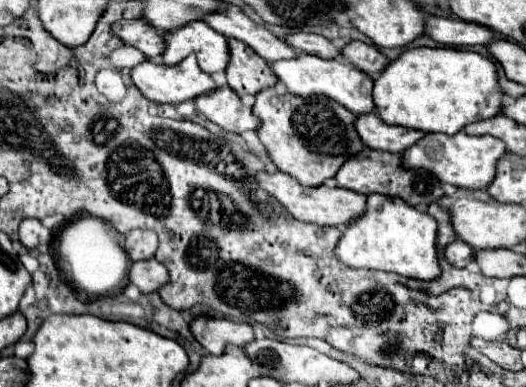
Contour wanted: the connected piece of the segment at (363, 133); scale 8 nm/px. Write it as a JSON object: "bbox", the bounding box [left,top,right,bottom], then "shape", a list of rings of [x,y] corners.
{"bbox":[354,112,424,154],"shape":[[[376,112],[358,114],[354,120],[354,128],[356,128],[358,136],[362,138],[364,146],[374,148],[374,150],[394,152],[394,154],[404,152],[408,146],[412,146],[414,142],[418,142],[424,136],[424,132],[420,132],[420,130],[384,124],[376,116]]]}

